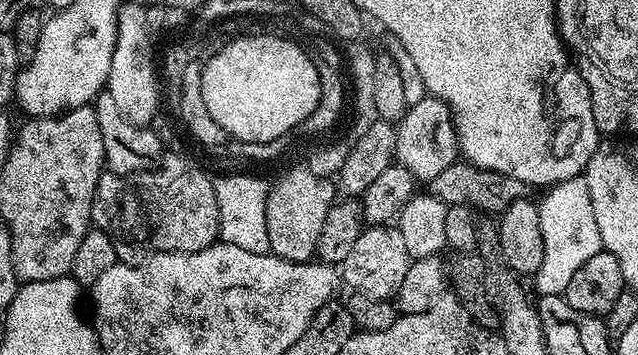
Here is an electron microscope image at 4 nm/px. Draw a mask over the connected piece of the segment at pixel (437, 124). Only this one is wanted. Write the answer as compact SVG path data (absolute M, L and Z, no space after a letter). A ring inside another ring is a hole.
M427 95L419 103L410 105L405 118L396 122L397 148L396 160L418 182L430 183L447 166L456 162L459 157L457 130L453 119L453 110L437 97Z

